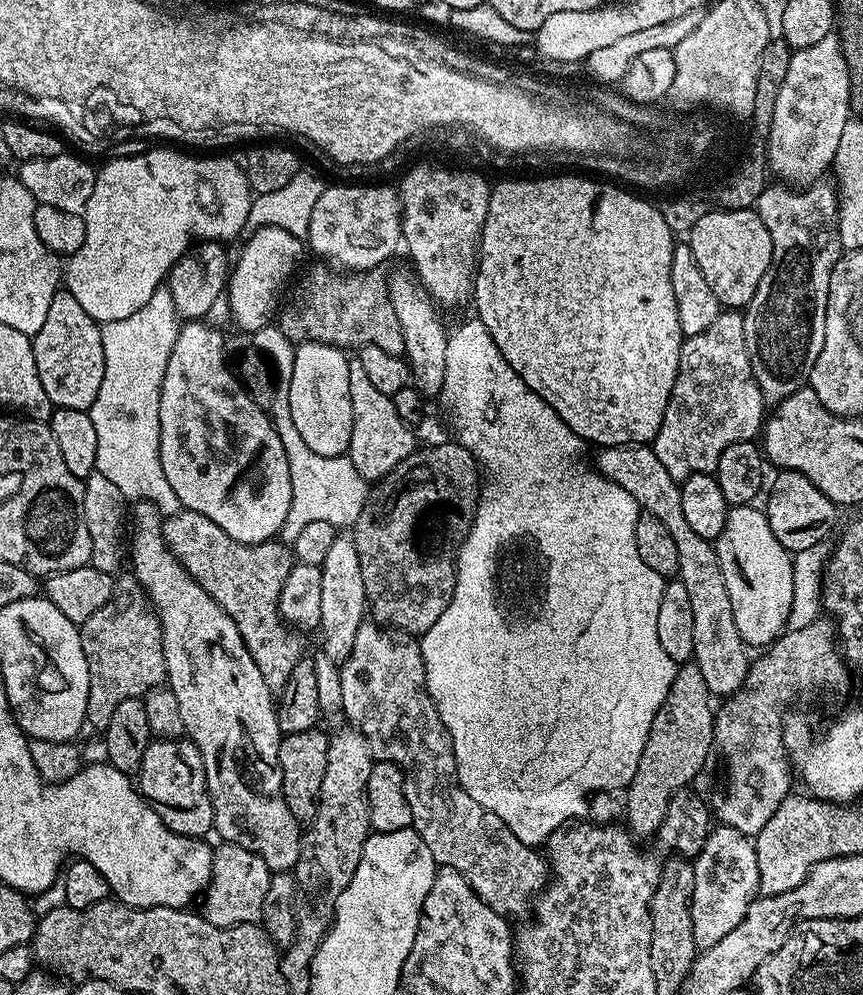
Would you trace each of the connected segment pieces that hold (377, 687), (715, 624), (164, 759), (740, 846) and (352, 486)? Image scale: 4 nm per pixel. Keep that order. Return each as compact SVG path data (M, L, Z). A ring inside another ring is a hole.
M365 622L358 626L358 634L354 634L354 646L339 665L343 715L347 723L366 737L376 760L389 760L404 771L404 793L406 802L410 802L412 827L416 829L422 842L430 846L430 854L434 854L439 867L458 870L458 874L466 878L468 885L483 900L489 902L508 900L511 896L531 897L539 893L550 879L547 859L541 853L539 856L536 853L539 851L533 845L514 838L510 826L506 826L506 822L502 822L498 814L486 810L486 806L478 806L478 802L474 802L474 798L470 798L470 794L462 790L456 773L452 739L428 693L419 643L403 644L391 634L393 635L391 631L385 630L376 622Z
M620 444L618 447L614 448L614 458L612 458L612 454L610 456L606 456L606 475L603 477L605 481L614 482L616 488L621 488L622 490L626 490L626 494L630 494L635 500L640 503L641 509L650 513L651 516L658 518L660 522L662 522L663 526L666 527L666 530L669 531L671 536L673 537L673 541L675 545L677 545L678 551L678 566L679 570L677 572L677 577L683 582L683 586L685 586L686 590L689 591L689 599L690 599L690 606L693 607L693 619L694 619L694 652L693 652L693 661L699 667L699 670L702 671L702 678L706 681L706 686L708 691L712 693L713 697L716 698L727 698L731 696L733 693L738 692L741 686L744 684L745 676L748 673L748 666L750 663L750 656L747 656L746 651L747 647L744 643L744 640L741 638L741 635L738 634L738 626L735 625L734 621L734 610L732 610L731 603L730 603L730 596L726 592L726 582L725 579L722 578L722 568L720 563L718 563L718 556L715 549L715 545L704 538L699 537L696 532L692 531L690 527L690 522L686 520L685 516L685 507L682 506L682 496L680 490L679 481L671 478L670 474L666 471L666 466L662 464L662 462L658 459L658 454L654 451L651 446L646 444ZM616 449L618 449L618 462L620 462L620 466L622 466L622 470L618 472L616 470L616 462L614 462L614 458L616 458Z
M187 738L179 740L153 739L138 773L138 791L151 804L152 809L166 822L170 830L183 836L207 837L214 828L216 815L208 796L208 783L204 773L202 754L198 746Z
M725 826L713 827L708 833L702 850L694 858L694 892L691 898L692 921L694 922L694 942L697 949L703 950L714 946L714 942L722 942L738 922L746 914L754 899L754 893L759 889L758 858L755 843L744 836L736 828Z
M282 440L282 448L289 463L291 482L291 506L286 521L280 528L282 542L292 536L297 540L299 531L312 522L326 522L335 528L353 527L368 497L369 483L362 478L353 462L343 456L324 456L314 452L300 440Z

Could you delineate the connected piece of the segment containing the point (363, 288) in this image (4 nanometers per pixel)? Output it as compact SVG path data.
M326 264L317 265L299 280L289 298L287 295L276 320L277 331L293 344L317 341L345 350L374 345L386 354L404 356L402 326L394 306L390 306L388 285L380 279L379 271L342 273Z

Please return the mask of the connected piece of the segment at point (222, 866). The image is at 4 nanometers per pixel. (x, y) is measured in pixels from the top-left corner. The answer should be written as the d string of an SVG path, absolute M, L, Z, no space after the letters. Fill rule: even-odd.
M224 842L219 846L221 848L217 847L212 854L212 879L208 881L208 886L202 893L204 919L219 928L229 928L235 924L260 924L264 915L266 890L270 886L273 873L268 871L266 862L262 862L262 858L258 858L258 854L254 854L237 844Z

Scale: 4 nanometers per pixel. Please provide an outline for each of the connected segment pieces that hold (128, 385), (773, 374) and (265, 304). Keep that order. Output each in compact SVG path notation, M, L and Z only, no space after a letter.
M161 286L154 294L150 294L150 302L146 302L142 310L130 314L130 318L122 318L101 327L104 377L102 387L98 390L98 398L94 398L91 408L88 409L94 422L94 431L98 433L96 471L114 482L128 502L150 502L164 518L173 516L178 511L178 501L170 482L166 482L160 457L160 391L162 378L166 374L166 362L176 341L172 320L174 321L174 309L168 299L168 289Z
M776 182L764 187L754 205L770 230L772 261L742 315L750 370L768 402L784 400L805 387L818 354L822 354L830 274L842 255L840 197L831 183L824 183L797 190Z
M266 226L257 228L251 233L252 237L244 244L244 249L240 252L240 257L235 257L231 265L231 273L226 285L226 300L228 296L228 308L232 311L232 316L236 319L236 324L245 334L262 332L269 327L268 319L273 319L274 310L279 309L282 304L282 294L284 283L292 276L292 271L296 268L296 263L300 260L300 255L306 252L305 245L301 237L290 234L278 226Z

